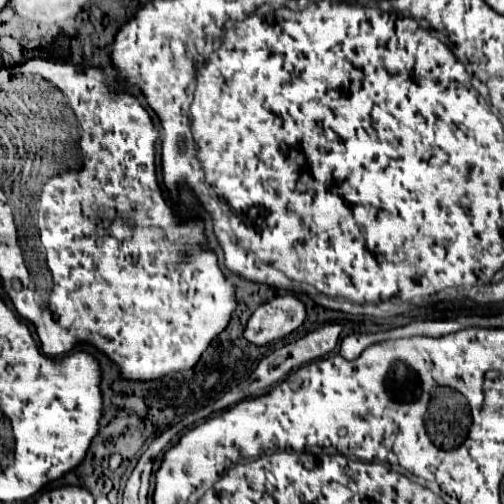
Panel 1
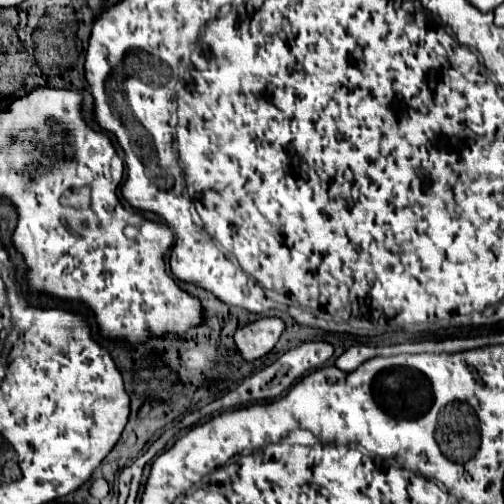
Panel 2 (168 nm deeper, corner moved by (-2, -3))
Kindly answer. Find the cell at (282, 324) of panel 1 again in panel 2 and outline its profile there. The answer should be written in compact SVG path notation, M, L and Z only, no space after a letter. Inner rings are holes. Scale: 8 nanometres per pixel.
M260 317L234 333L236 347L242 351L242 357L254 361L274 349L280 335L284 333L286 323L280 317Z

